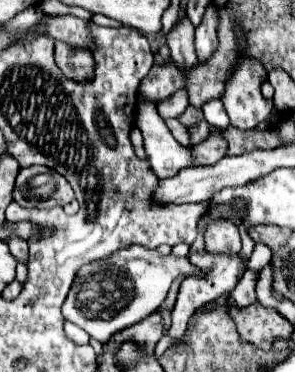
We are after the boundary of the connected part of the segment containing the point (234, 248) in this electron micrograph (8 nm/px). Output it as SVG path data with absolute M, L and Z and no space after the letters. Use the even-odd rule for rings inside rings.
M216 220L206 230L206 252L210 254L238 254L240 252L240 234L238 224L230 220Z

